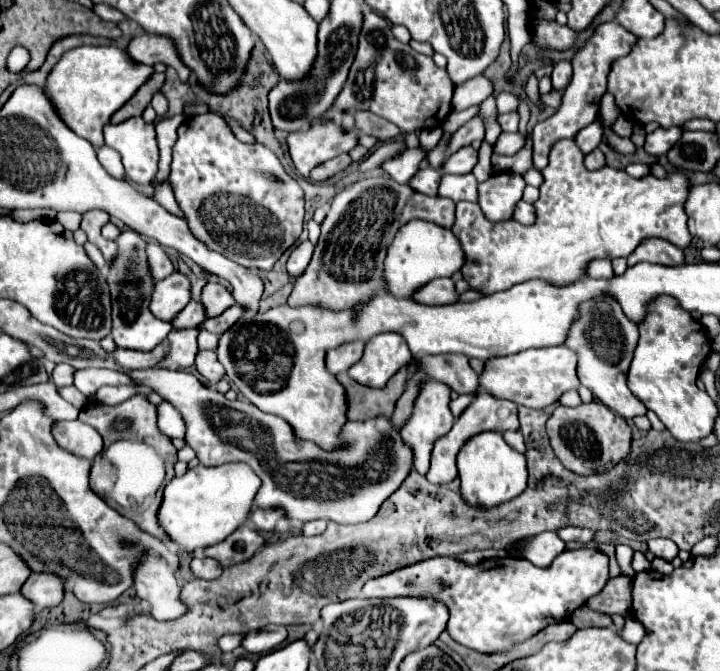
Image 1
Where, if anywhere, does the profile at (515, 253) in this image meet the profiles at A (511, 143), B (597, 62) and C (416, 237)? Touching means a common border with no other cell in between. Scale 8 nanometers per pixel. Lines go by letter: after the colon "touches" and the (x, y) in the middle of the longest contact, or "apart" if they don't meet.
A: apart
B: touches (551, 148)
C: touches (461, 247)

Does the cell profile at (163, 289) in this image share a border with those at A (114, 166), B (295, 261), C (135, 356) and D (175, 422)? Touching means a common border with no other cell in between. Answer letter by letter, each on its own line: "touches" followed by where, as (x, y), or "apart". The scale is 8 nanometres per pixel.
A: apart
B: apart
C: apart
D: apart

